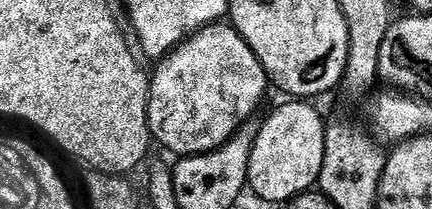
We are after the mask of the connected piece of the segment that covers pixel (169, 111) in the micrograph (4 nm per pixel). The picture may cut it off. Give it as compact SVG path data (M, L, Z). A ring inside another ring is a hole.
M225 23L209 25L179 45L160 62L157 74L149 83L149 131L154 142L166 145L176 155L212 153L236 135L238 129L250 120L257 104L265 97L267 78L265 69L251 51L249 44L236 29Z

